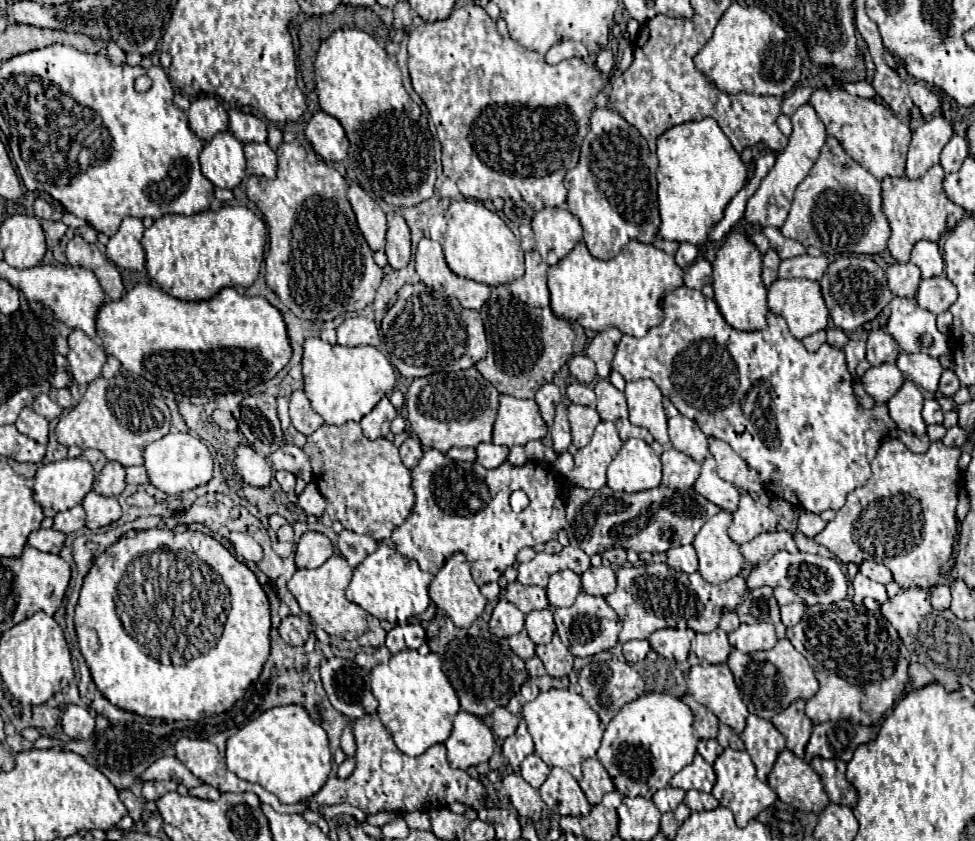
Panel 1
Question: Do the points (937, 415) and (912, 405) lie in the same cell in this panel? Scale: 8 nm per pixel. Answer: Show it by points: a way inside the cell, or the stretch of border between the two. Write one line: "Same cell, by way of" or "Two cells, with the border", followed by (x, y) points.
Two cells, with the border (926, 396), (921, 414), (924, 418), (924, 423), (926, 423), (927, 426)

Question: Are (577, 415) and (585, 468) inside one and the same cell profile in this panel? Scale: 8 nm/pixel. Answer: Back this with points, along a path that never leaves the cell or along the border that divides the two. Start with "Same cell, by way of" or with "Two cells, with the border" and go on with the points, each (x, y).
Two cells, with the border (574, 450), (582, 449), (582, 447), (590, 443), (595, 428), (601, 420)

